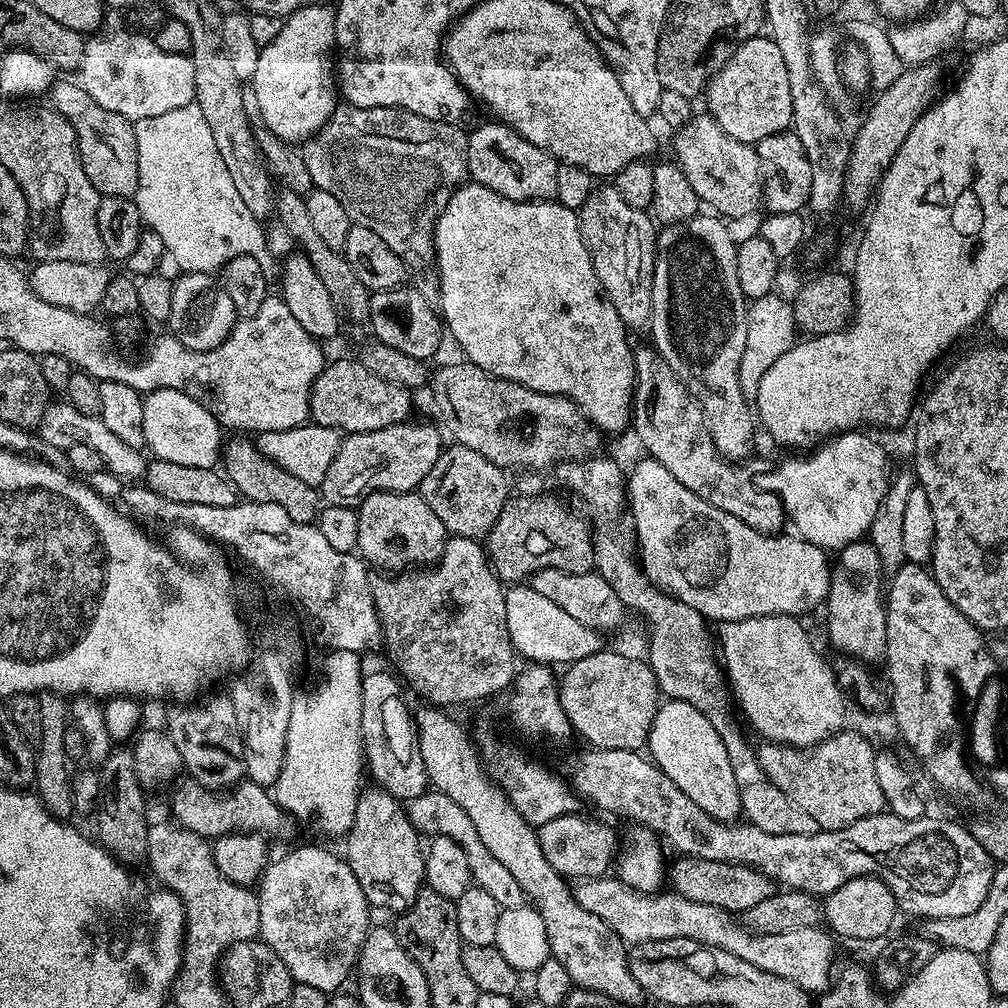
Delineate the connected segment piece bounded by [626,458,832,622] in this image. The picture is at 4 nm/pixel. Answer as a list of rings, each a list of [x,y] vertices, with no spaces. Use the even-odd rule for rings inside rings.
[[[643,459],[633,466],[632,473],[631,470],[627,473],[626,508],[628,512],[632,511],[630,521],[635,532],[639,565],[653,586],[676,597],[686,605],[692,606],[708,622],[713,622],[713,620],[716,620],[715,622],[727,622],[729,620],[741,620],[742,618],[754,618],[755,616],[794,616],[800,618],[803,617],[802,614],[807,608],[816,608],[819,604],[821,607],[827,601],[832,570],[830,556],[825,549],[814,546],[809,540],[803,540],[799,534],[784,536],[785,534],[769,534],[754,530],[750,526],[746,526],[746,522],[734,518],[734,514],[726,514],[726,510],[718,510],[710,502],[698,498],[698,494],[686,490],[686,486],[682,486],[682,482],[678,482],[678,478],[674,478],[674,474],[670,474],[670,470],[666,470],[666,466],[662,466],[657,460]]]

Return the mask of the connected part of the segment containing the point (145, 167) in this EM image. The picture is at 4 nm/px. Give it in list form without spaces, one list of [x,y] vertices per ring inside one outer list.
[[[194,102],[186,106],[178,106],[178,110],[169,110],[166,114],[158,114],[158,118],[142,118],[135,121],[136,141],[138,142],[138,190],[134,197],[138,206],[138,214],[145,225],[158,238],[162,238],[165,253],[180,267],[181,273],[207,272],[215,273],[223,269],[239,256],[249,256],[262,266],[262,274],[270,282],[278,276],[278,260],[272,257],[268,249],[268,240],[264,237],[261,221],[246,210],[246,202],[238,195],[238,189],[226,171],[226,162],[222,162],[222,154],[218,154],[218,145],[214,142],[214,134],[206,122],[206,114]]]

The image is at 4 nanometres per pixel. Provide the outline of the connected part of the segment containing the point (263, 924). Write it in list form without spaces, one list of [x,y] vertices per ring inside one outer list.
[[[304,844],[301,848],[296,848],[293,852],[288,852],[285,856],[280,856],[271,861],[265,868],[263,876],[258,881],[258,895],[260,897],[260,935],[259,939],[264,941],[282,958],[282,962],[290,970],[290,974],[295,978],[310,978],[310,983],[318,986],[318,990],[332,994],[348,980],[348,975],[353,975],[360,958],[360,948],[364,944],[364,939],[368,936],[370,927],[370,905],[366,894],[362,894],[362,886],[358,886],[358,878],[354,878],[354,870],[350,870],[347,859],[343,855],[335,856],[328,848],[319,848],[316,844]]]

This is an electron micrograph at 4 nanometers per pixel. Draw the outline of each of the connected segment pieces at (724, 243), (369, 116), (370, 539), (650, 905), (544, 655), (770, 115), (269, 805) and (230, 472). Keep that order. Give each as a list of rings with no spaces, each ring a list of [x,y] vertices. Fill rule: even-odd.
[[[698,214],[686,222],[665,224],[656,233],[650,344],[698,402],[716,453],[725,460],[744,462],[752,452],[754,412],[749,397],[740,388],[740,363],[746,350],[748,309],[738,286],[737,241],[732,240],[731,234],[724,229],[723,219],[712,214],[704,215]]]
[[[344,102],[334,110],[321,132],[303,141],[302,153],[315,187],[334,194],[353,224],[374,230],[409,270],[424,272],[434,264],[432,230],[438,215],[436,196],[451,193],[469,179],[468,132],[462,129],[460,124],[422,118],[404,108],[356,108]]]
[[[419,491],[372,492],[358,505],[358,542],[356,552],[365,565],[381,568],[384,574],[399,574],[417,566],[431,566],[440,559],[446,533],[442,522],[426,506]]]
[[[608,874],[579,881],[574,895],[582,910],[598,914],[625,945],[655,940],[693,940],[708,948],[726,950],[734,954],[734,958],[742,958],[742,962],[750,962],[750,966],[758,966],[758,970],[778,974],[778,978],[786,978],[786,982],[794,982],[794,986],[802,986],[802,990],[810,994],[825,993],[830,988],[834,976],[832,955],[836,948],[832,945],[833,937],[823,927],[799,926],[778,934],[755,933],[735,915],[723,912],[718,906],[690,902],[690,898],[671,890],[655,894],[639,892]]]
[[[530,584],[511,585],[505,589],[507,634],[513,651],[531,663],[549,666],[567,666],[601,651],[601,637],[592,628],[575,621],[566,610],[559,609],[550,598],[532,588]]]
[[[771,35],[751,36],[733,48],[736,49],[732,57],[717,72],[715,69],[711,73],[706,89],[706,112],[715,118],[722,130],[726,130],[726,134],[730,134],[730,138],[755,146],[762,138],[770,138],[770,134],[792,128],[790,78],[786,74],[782,50],[778,50]]]
[[[191,778],[177,779],[171,788],[175,823],[205,838],[225,836],[231,832],[258,832],[265,838],[273,838],[282,835],[290,825],[290,817],[277,804],[275,795],[247,778],[227,790],[204,788]]]
[[[236,439],[240,440],[227,441],[222,452],[222,464],[228,467],[226,475],[237,493],[245,501],[270,502],[274,506],[282,506],[282,510],[286,510],[286,514],[290,514],[294,522],[313,523],[322,507],[317,489],[306,486],[306,482],[294,478],[294,474],[289,474],[287,470],[282,470],[282,466],[270,462],[270,458],[266,458],[257,450],[251,439]]]

